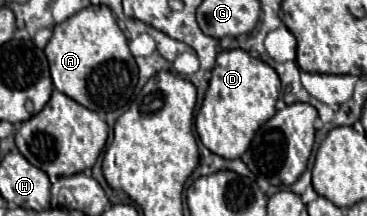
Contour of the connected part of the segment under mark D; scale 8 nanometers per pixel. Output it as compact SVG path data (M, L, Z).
M240 48L220 52L212 68L212 78L208 82L204 102L194 120L202 144L218 156L230 160L240 158L248 148L254 132L274 116L278 96L280 80L274 68Z

